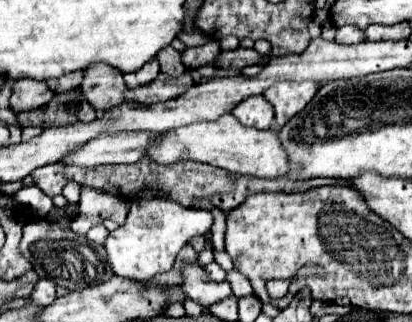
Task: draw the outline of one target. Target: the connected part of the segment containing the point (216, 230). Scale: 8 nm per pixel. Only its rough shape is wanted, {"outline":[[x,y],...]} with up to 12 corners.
{"outline":[[196,199],[193,207],[215,215],[211,243],[215,251],[225,245],[225,213],[207,200]]}

